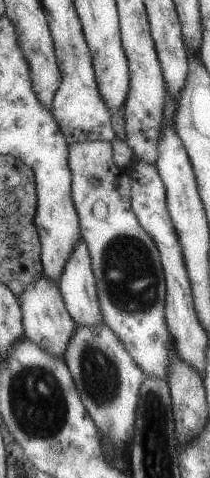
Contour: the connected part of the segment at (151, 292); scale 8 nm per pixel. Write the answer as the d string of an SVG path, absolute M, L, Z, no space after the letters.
M93 141L69 145L67 155L70 171L70 197L79 221L80 236L88 248L91 268L96 281L100 315L112 333L120 340L126 353L146 377L165 379L168 367L170 335L165 324L165 281L160 254L152 238L142 229L129 203L130 181L127 171L114 165L112 145Z

